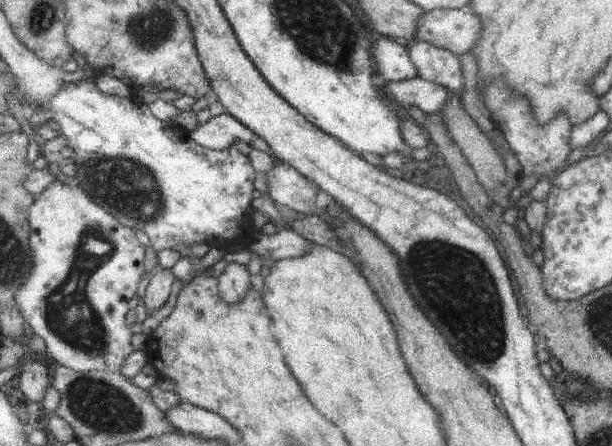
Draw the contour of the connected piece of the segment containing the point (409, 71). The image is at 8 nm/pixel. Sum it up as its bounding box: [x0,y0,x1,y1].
[376,36,418,82]

